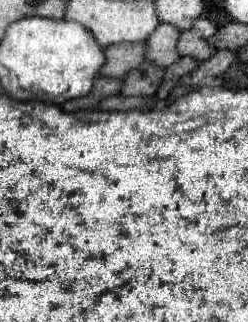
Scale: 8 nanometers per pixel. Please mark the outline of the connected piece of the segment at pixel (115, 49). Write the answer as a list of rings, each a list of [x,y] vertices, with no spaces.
[[[115,43],[105,47],[105,65],[101,67],[99,75],[121,79],[125,71],[131,71],[143,63],[143,51],[143,43]]]

